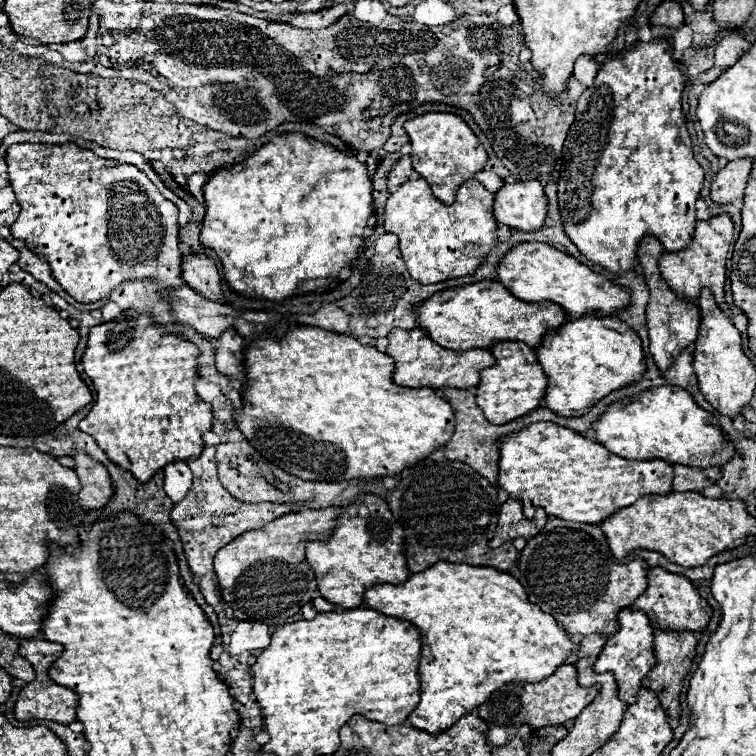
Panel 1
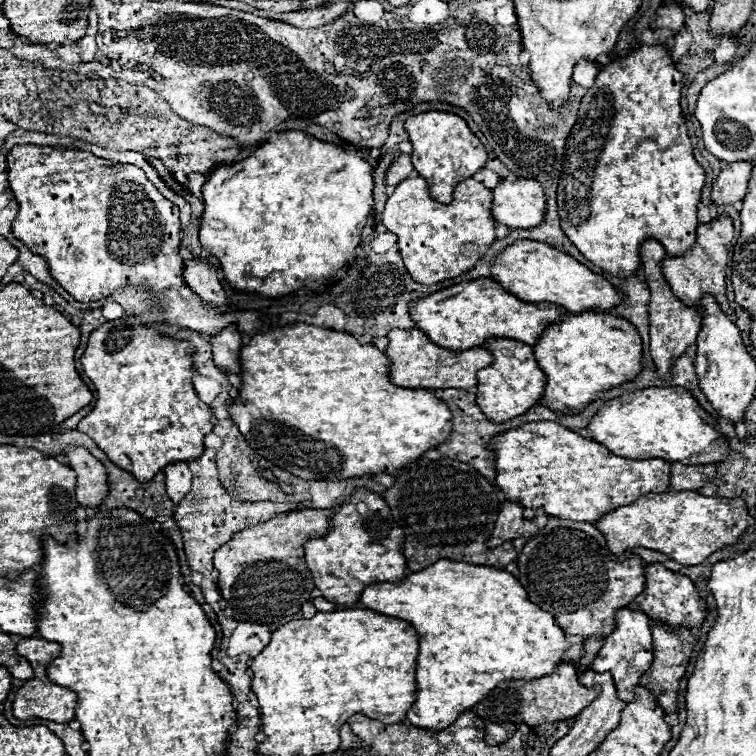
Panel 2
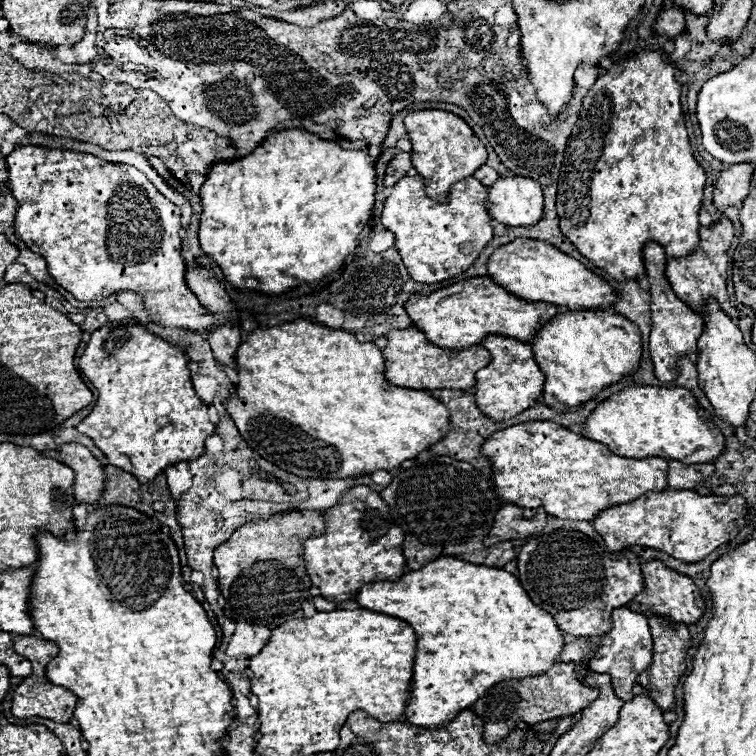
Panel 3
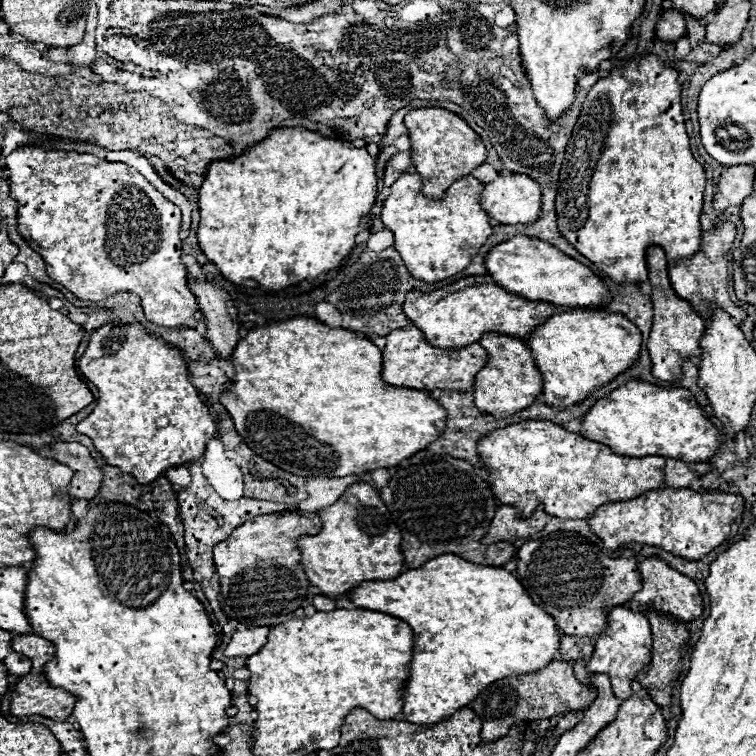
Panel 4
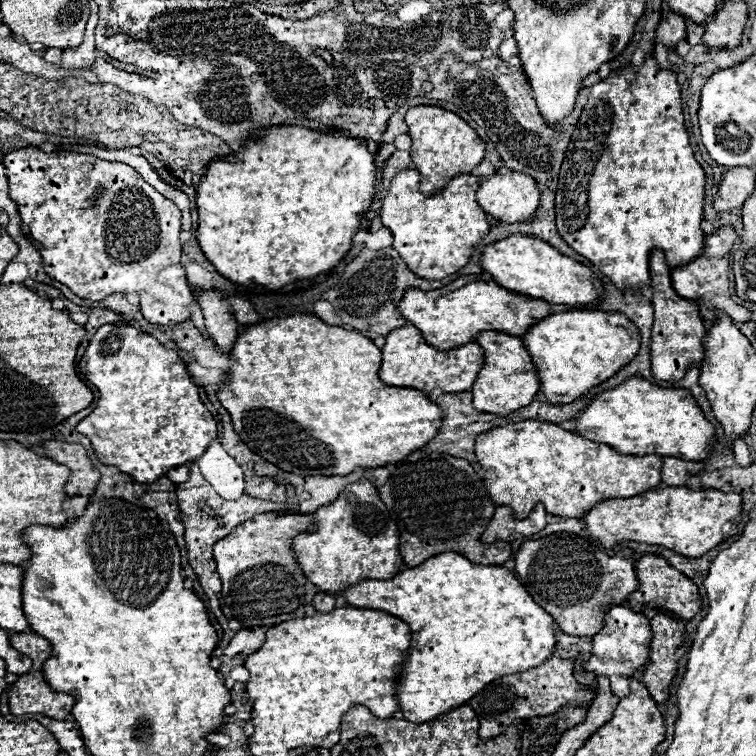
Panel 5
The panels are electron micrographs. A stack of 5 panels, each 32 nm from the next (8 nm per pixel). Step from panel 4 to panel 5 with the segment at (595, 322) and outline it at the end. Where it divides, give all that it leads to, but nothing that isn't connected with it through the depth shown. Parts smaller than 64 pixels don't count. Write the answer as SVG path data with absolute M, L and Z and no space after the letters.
M570 310L542 318L522 336L522 342L540 376L540 392L546 398L562 394L576 398L626 366L640 348L640 334L620 312Z

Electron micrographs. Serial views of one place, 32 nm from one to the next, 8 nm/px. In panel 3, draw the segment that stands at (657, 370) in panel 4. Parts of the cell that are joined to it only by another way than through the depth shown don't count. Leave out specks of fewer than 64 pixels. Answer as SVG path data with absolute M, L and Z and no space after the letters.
M646 244L644 246L644 264L650 282L650 296L652 296L652 332L650 332L650 356L654 362L654 374L662 382L672 382L678 376L678 360L698 352L698 336L704 330L704 320L696 314L686 302L682 302L668 284L664 266L666 254L660 244Z

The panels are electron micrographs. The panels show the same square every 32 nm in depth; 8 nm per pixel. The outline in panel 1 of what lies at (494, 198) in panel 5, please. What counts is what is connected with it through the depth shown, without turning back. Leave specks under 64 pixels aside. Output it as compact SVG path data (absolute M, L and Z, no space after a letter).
M536 180L504 182L494 194L494 216L498 224L506 224L512 230L534 232L542 228L548 212L546 206L548 200Z

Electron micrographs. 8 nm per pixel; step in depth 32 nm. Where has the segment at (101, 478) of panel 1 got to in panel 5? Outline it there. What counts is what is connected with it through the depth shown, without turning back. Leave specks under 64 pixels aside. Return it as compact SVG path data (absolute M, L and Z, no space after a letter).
M44 440L42 444L34 446L34 450L46 458L52 458L58 464L70 468L70 478L64 484L68 496L92 496L98 484L98 472L94 470L86 450L80 444L66 444L58 440Z

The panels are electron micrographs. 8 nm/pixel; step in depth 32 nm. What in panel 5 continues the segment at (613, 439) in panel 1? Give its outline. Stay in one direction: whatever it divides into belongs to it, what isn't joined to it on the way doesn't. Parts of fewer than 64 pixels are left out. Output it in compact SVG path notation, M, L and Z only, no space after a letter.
M628 378L600 392L578 412L576 432L592 442L604 442L624 454L680 456L682 460L704 460L714 444L714 426L704 418L688 390L668 390L644 378Z

